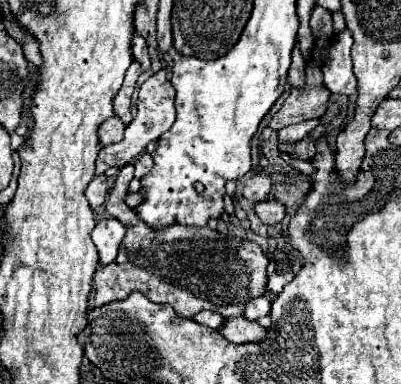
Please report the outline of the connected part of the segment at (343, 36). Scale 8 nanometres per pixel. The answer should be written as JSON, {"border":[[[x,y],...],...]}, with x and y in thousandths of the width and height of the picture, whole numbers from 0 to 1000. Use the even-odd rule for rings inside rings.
{"border":[[[868,76],[838,89],[833,109],[823,115],[823,161],[803,177],[808,188],[808,224],[828,245],[868,245],[888,250],[893,214],[878,188],[875,125],[880,96]]]}

